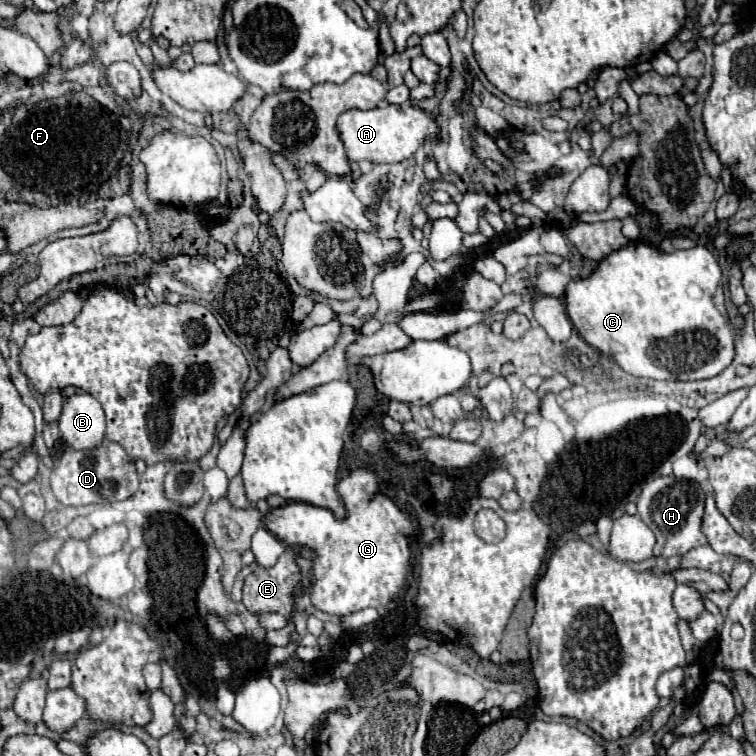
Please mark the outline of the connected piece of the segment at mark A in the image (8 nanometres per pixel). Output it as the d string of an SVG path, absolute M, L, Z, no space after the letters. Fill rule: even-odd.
M410 103L376 107L370 111L346 111L338 119L338 129L350 161L400 163L404 159L410 159L410 155L414 155L426 139L430 139L432 143L440 141L440 127L434 117L420 107L412 107Z

